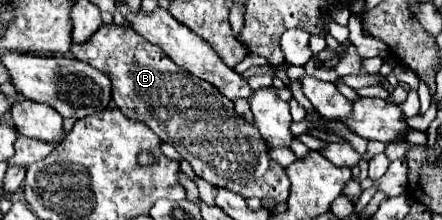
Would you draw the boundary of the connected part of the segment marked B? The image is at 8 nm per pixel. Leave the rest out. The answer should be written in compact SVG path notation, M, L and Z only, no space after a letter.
M103 23L85 43L73 43L69 51L75 59L91 63L103 73L107 73L111 77L111 95L117 107L127 117L149 125L163 141L171 143L179 151L179 155L191 163L193 171L205 181L209 181L211 185L233 189L245 199L271 197L275 201L285 201L289 197L289 177L285 169L269 157L269 147L265 145L265 141L261 141L261 135L257 133L257 129L245 123L243 117L239 117L233 111L233 103L221 97L221 93L213 89L213 85L185 73L185 69L177 67L165 55L165 51L161 51L161 47L143 39L133 27Z

